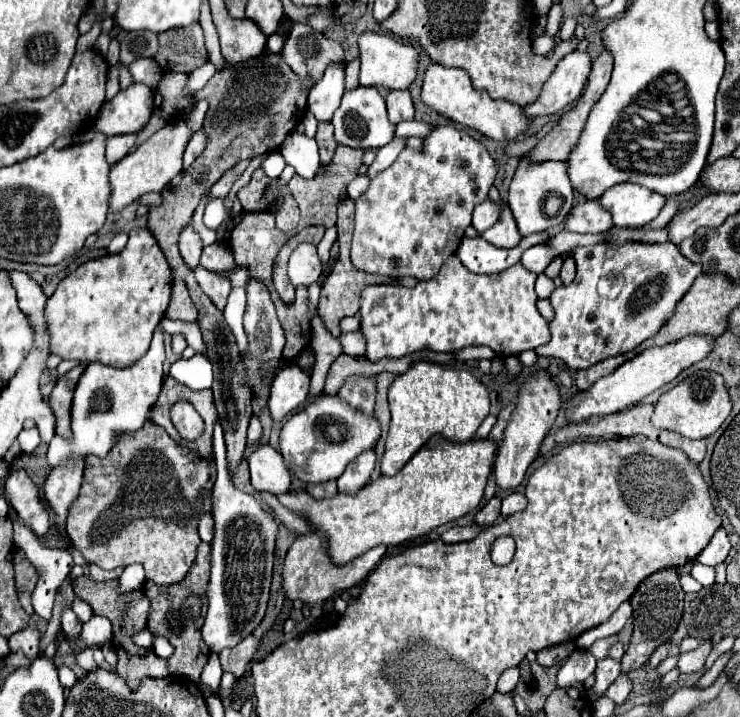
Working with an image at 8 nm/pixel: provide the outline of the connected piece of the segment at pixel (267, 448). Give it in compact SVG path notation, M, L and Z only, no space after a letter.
M255 444L247 454L247 462L255 490L267 490L275 496L289 490L291 474L271 444Z

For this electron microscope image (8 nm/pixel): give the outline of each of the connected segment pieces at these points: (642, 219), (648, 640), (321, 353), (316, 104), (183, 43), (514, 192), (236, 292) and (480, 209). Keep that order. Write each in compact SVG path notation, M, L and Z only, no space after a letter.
M617 184L599 198L615 226L643 226L651 222L663 208L665 198L637 184Z
M669 568L669 570L659 570L659 572L651 574L629 600L633 600L631 604L635 608L635 612L633 612L635 632L633 632L629 650L621 658L621 672L633 672L633 670L641 668L649 660L653 650L673 636L673 632L681 620L681 614L683 614L683 590L677 580L677 570Z
M315 314L311 320L311 348L315 348L317 362L311 372L311 394L309 396L315 396L325 386L325 378L327 378L331 362L343 352L339 340L325 332L325 324L319 314Z
M329 64L321 80L311 88L307 110L315 114L317 120L331 120L345 92L345 64Z
M201 26L161 32L159 44L161 46L155 60L163 70L171 70L175 74L177 72L189 74L209 60Z
M523 156L517 164L515 176L509 186L509 200L507 200L515 220L517 228L523 236L545 232L549 228L555 228L565 222L567 214L573 206L573 186L569 184L567 174L567 162L533 162L529 156Z
M233 288L229 294L229 300L227 300L227 306L225 306L225 320L237 338L241 356L245 356L245 352L247 352L247 336L245 336L243 324L241 324L243 310L245 310L245 288Z
M491 200L479 204L479 206L473 210L473 228L475 228L479 234L483 234L487 228L491 228L491 226L497 222L497 218L499 218L499 212L497 212L497 210L499 210L499 208L497 208Z

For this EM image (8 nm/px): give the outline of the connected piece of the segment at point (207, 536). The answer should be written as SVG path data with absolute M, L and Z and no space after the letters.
M205 510L199 512L199 536L203 542L211 542L211 536L213 534L213 518L211 514L207 514Z

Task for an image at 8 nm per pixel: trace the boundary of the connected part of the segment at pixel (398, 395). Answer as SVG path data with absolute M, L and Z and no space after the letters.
M417 362L389 386L389 410L391 426L381 458L381 472L385 476L397 474L433 434L441 434L449 442L469 442L489 414L489 394L467 370Z

